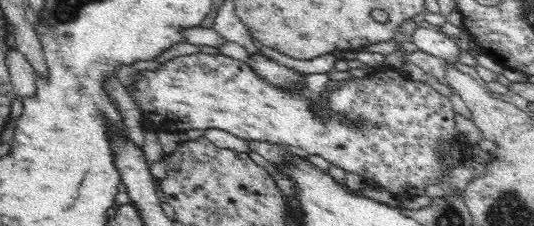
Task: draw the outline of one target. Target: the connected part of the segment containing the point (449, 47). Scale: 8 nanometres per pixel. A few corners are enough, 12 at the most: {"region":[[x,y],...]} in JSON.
{"region":[[418,25],[411,41],[418,50],[448,62],[462,54],[437,28]]}

